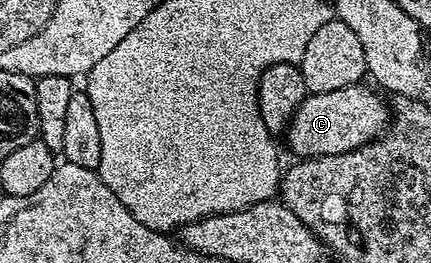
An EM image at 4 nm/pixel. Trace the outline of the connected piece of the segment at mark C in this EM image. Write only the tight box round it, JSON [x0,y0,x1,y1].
[287,82,391,158]

